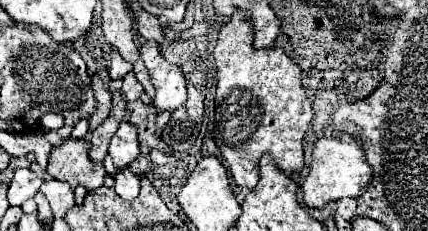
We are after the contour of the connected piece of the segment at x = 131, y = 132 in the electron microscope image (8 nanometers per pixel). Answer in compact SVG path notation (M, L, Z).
M122 123L110 141L108 155L112 157L112 161L118 169L124 169L128 163L132 163L136 159L138 153L140 153L140 147L138 147L138 139L136 139L136 125Z

